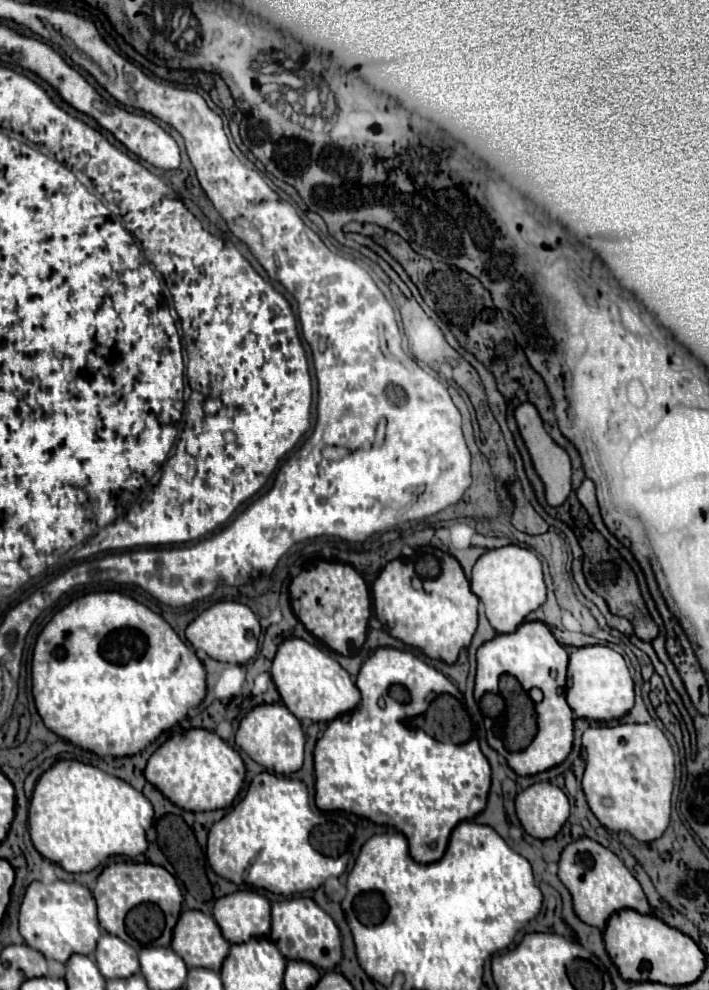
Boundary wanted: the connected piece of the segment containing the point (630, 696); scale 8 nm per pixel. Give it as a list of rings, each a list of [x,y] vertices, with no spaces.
[[[582,646],[568,650],[568,686],[566,700],[572,708],[574,718],[586,720],[618,720],[628,714],[634,706],[634,682],[624,658],[608,646]]]

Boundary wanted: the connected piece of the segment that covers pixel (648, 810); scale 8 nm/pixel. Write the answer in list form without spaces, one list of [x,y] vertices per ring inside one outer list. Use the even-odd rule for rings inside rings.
[[[616,724],[588,728],[582,736],[586,750],[586,770],[582,790],[590,800],[590,810],[602,826],[614,832],[630,832],[640,842],[652,842],[664,834],[670,824],[670,796],[674,786],[674,752],[668,738],[656,724]]]

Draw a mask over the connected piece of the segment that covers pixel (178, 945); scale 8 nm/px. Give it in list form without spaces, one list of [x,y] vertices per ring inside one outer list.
[[[184,910],[172,932],[172,950],[188,968],[208,968],[220,972],[230,944],[224,940],[216,920],[200,910]]]

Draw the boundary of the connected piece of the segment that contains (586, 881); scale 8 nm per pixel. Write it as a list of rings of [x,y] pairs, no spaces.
[[[582,836],[576,842],[568,844],[560,854],[558,866],[560,866],[558,878],[570,890],[574,912],[584,924],[604,928],[610,914],[614,914],[622,908],[630,908],[640,914],[650,914],[648,900],[646,900],[638,880],[628,872],[624,862],[614,852],[610,852],[596,840]]]

